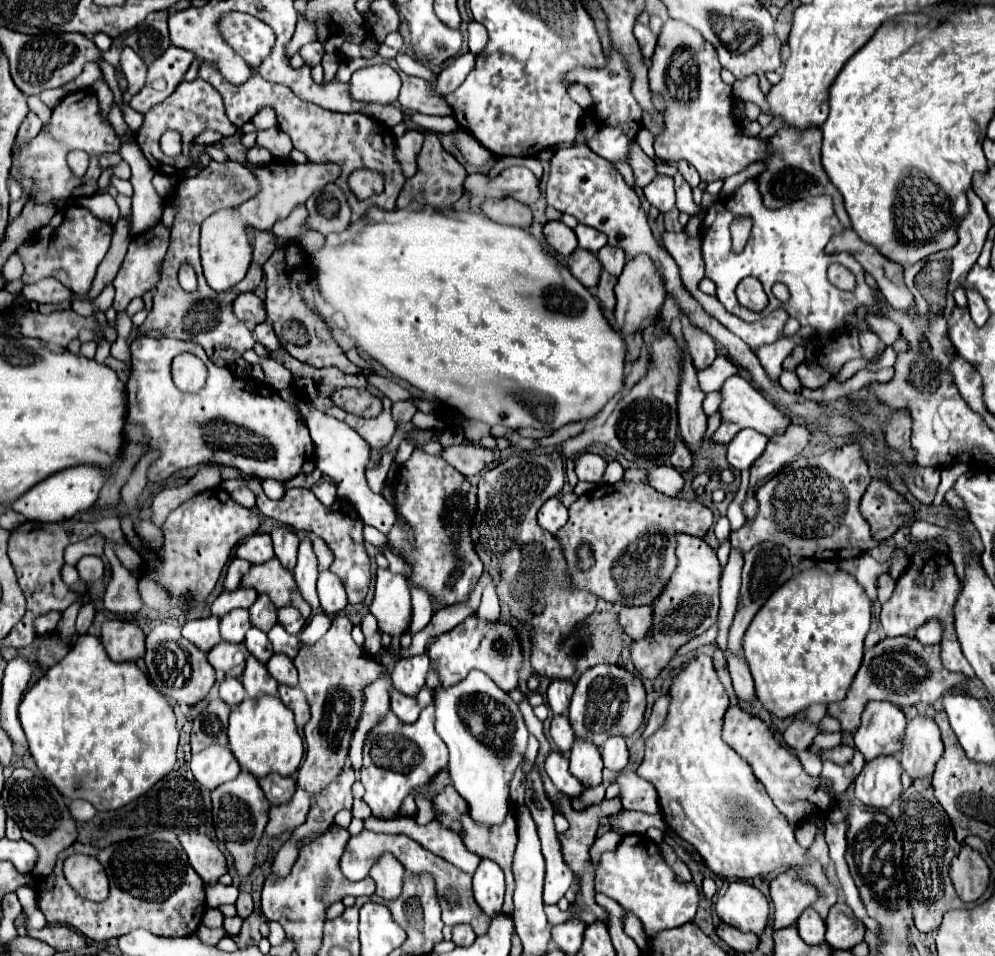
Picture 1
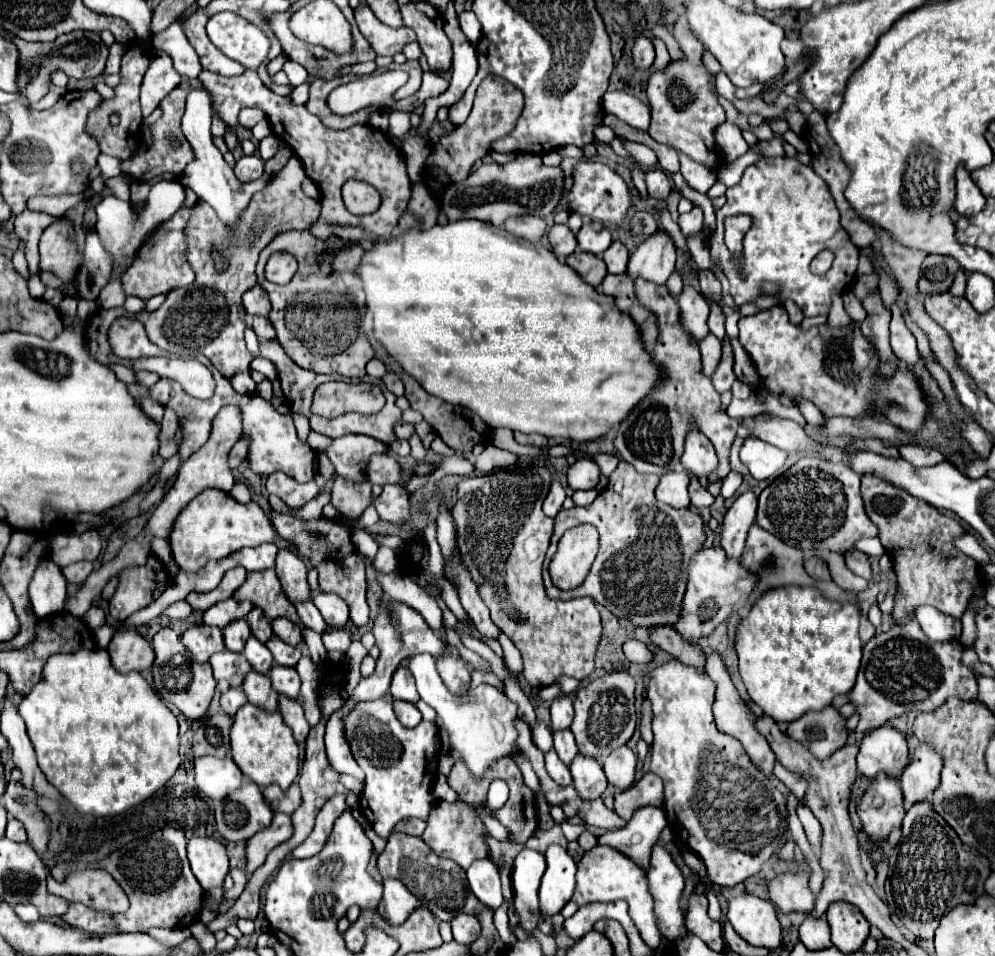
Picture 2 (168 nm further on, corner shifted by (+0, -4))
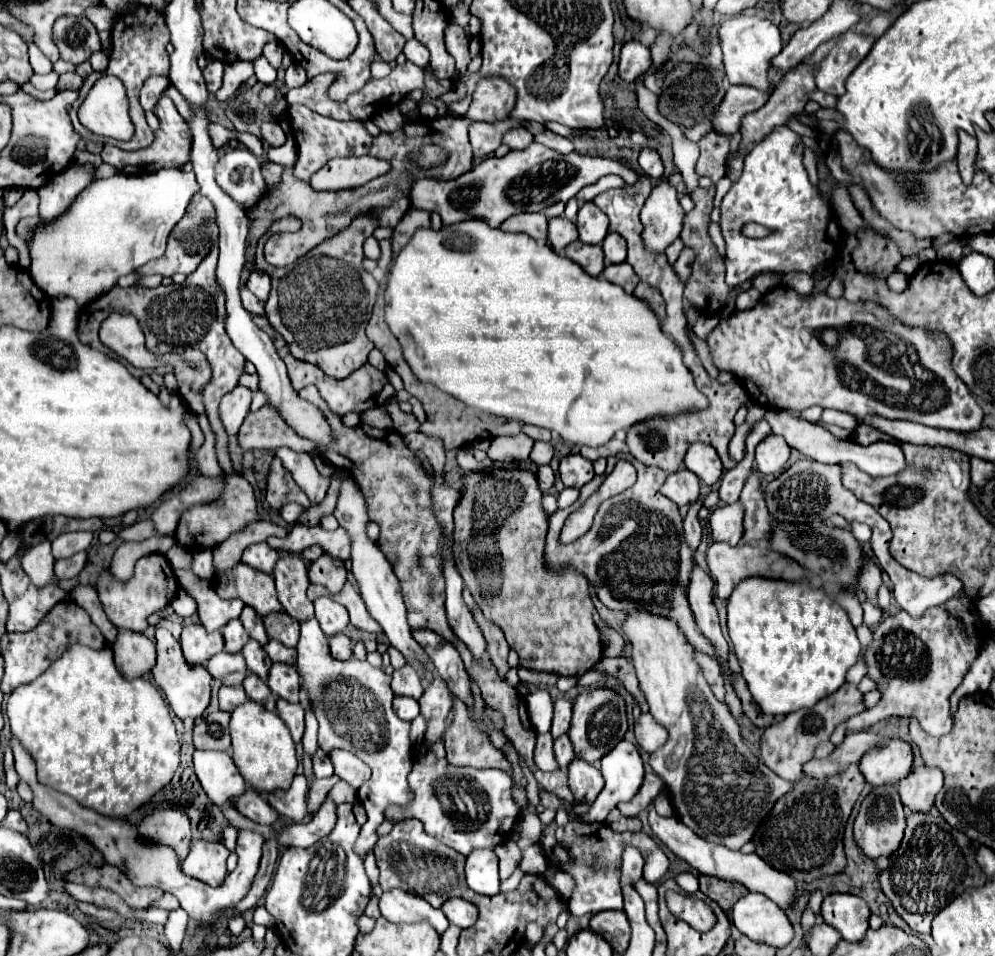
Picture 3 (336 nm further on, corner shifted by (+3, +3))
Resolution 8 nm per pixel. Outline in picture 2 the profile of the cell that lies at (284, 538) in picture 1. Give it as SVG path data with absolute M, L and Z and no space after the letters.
M281 550L277 554L277 578L281 582L281 588L285 596L291 600L291 604L309 602L313 592L307 584L307 566L305 562L291 550Z

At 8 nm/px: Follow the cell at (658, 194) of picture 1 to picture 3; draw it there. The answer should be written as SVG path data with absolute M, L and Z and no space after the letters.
M642 149L640 157L638 157L638 165L640 165L640 171L644 175L648 175L650 179L660 179L664 173L662 159L660 159L658 151L654 151L654 149Z

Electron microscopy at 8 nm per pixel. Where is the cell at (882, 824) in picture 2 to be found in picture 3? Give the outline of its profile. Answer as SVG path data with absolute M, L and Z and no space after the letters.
M896 785L874 787L870 797L866 797L860 805L858 817L854 821L854 839L866 857L878 859L880 855L890 855L898 849L906 827L906 815L900 803L900 795L896 795Z

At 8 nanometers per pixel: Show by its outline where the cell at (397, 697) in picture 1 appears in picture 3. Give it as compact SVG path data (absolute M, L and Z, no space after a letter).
M396 697L394 699L394 711L400 719L404 721L412 721L418 713L420 713L420 707L418 707L418 701L416 699L408 699L408 697Z

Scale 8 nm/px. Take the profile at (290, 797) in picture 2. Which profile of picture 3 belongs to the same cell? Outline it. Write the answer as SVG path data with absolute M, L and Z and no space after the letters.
M296 773L290 789L276 789L266 793L266 801L284 817L290 817L292 821L302 821L306 817L306 791L308 783L304 773Z

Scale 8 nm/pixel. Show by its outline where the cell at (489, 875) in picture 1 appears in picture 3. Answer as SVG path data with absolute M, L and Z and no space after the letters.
M476 849L466 859L466 883L480 895L500 893L498 885L498 857L492 849Z

